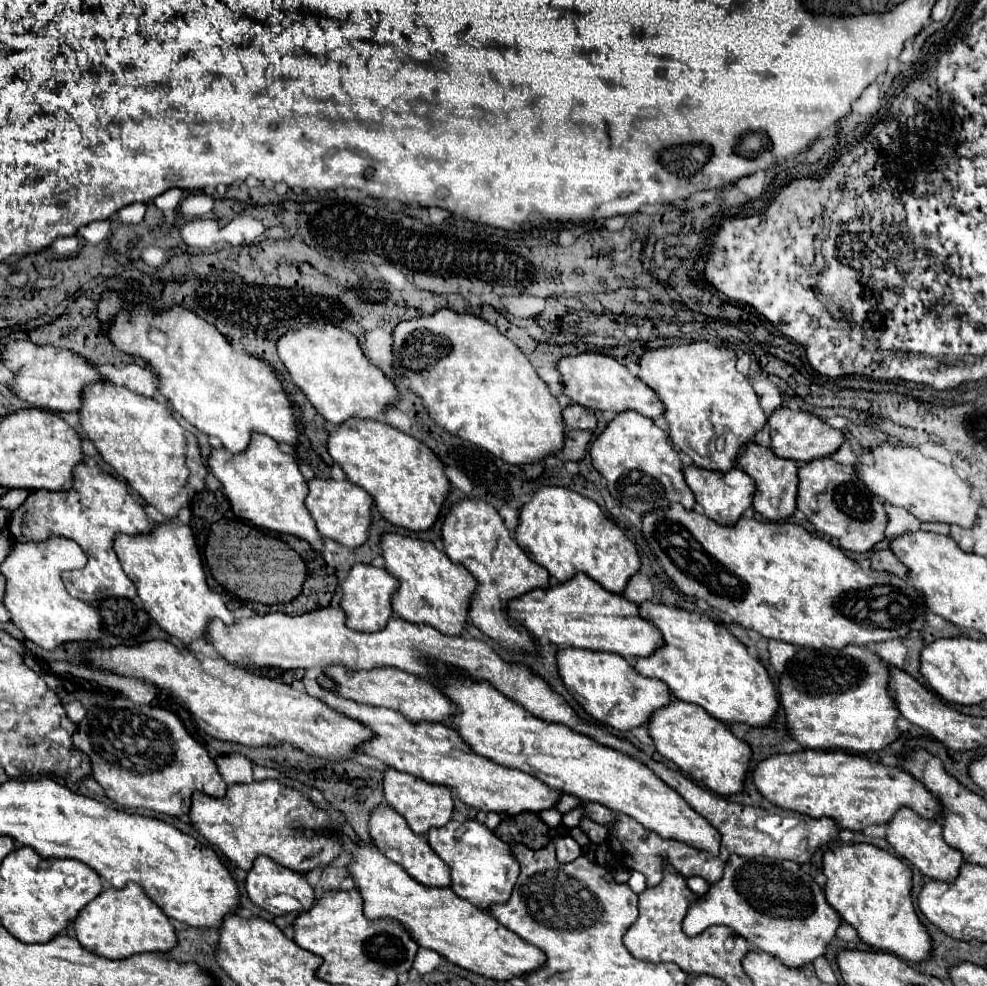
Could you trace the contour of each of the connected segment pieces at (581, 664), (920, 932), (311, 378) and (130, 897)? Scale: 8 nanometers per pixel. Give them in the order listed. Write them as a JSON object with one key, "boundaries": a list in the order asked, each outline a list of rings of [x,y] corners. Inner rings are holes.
{"boundaries":[[[[559,649],[557,653],[559,677],[575,701],[599,723],[617,731],[629,731],[649,721],[651,713],[671,701],[671,693],[663,681],[639,675],[633,667],[615,653],[587,651],[587,649]]],[[[855,843],[855,845],[831,845],[823,853],[823,875],[827,877],[825,883],[825,897],[827,903],[839,911],[841,919],[853,925],[859,933],[859,937],[879,949],[879,951],[889,951],[895,955],[901,955],[909,961],[923,961],[929,957],[931,951],[931,937],[923,923],[919,921],[913,903],[911,903],[911,869],[907,867],[905,861],[899,857],[891,855],[885,849],[879,849],[869,843]]],[[[331,323],[287,329],[285,335],[277,339],[277,353],[293,383],[333,425],[339,425],[349,417],[379,419],[399,397],[395,385],[381,373],[381,369],[367,361],[357,337]]],[[[127,883],[123,889],[103,889],[83,907],[77,919],[73,919],[71,927],[75,929],[77,941],[85,949],[109,959],[123,959],[147,951],[169,951],[177,943],[169,917],[157,905],[153,905],[151,899],[147,899],[145,891],[137,883]]]]}

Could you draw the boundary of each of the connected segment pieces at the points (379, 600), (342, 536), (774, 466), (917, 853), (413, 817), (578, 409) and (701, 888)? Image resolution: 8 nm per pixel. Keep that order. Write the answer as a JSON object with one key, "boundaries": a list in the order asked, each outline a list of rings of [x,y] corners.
{"boundaries":[[[[357,563],[349,571],[347,579],[341,585],[341,601],[339,607],[345,611],[345,621],[349,629],[373,633],[381,631],[387,625],[387,619],[391,617],[391,593],[397,589],[397,579],[391,577],[385,569]]],[[[311,479],[307,493],[307,509],[319,529],[319,533],[327,539],[333,539],[345,547],[359,547],[367,539],[367,529],[371,523],[371,495],[349,483],[349,481],[333,481],[333,479]]],[[[749,441],[739,455],[741,469],[755,479],[757,491],[753,495],[753,509],[769,521],[785,521],[795,511],[797,497],[797,463],[791,459],[777,457],[769,447],[763,447],[755,441]]],[[[901,807],[891,821],[887,823],[887,837],[889,845],[897,851],[899,857],[903,857],[907,863],[917,867],[925,877],[937,879],[937,881],[947,881],[951,883],[959,875],[959,867],[963,865],[963,855],[955,847],[947,845],[941,839],[941,825],[933,819],[923,819],[909,807]]],[[[385,769],[383,773],[383,793],[389,807],[401,813],[413,833],[427,833],[431,827],[443,827],[453,813],[453,797],[445,785],[431,785],[409,773],[397,769]]],[[[571,403],[567,409],[563,409],[563,423],[569,429],[595,429],[595,413],[589,409],[583,409],[581,405]]],[[[695,876],[687,878],[687,885],[688,887],[697,895],[702,896],[708,890],[711,884],[705,881],[703,878]]]]}

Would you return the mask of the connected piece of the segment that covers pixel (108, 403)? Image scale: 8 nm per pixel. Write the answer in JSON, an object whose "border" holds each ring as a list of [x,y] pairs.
{"border":[[[111,381],[85,385],[81,401],[81,429],[93,441],[103,461],[165,517],[175,519],[177,511],[189,505],[197,491],[205,489],[207,467],[201,461],[195,435],[183,429],[161,403]]]}

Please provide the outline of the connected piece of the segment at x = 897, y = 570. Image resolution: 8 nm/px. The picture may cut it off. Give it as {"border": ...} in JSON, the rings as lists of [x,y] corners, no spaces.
{"border":[[[889,549],[887,551],[875,551],[871,555],[871,567],[877,571],[887,571],[887,573],[899,575],[899,577],[907,575],[905,565],[901,561],[897,561],[897,557]]]}

